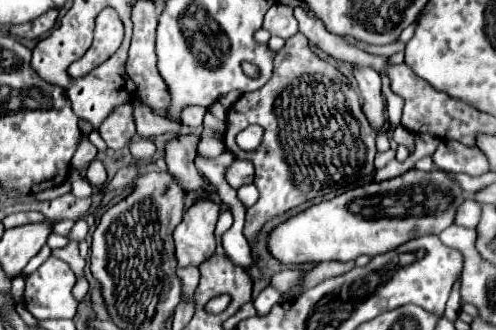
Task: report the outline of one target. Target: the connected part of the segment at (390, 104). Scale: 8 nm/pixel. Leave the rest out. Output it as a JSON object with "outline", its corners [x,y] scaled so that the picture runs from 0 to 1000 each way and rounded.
{"outline":[[[768,224],[768,242],[770,242],[770,282],[772,288],[778,288],[778,336],[780,336],[780,355],[782,367],[786,370],[786,391],[782,397],[782,415],[786,421],[786,448],[792,455],[798,455],[802,445],[802,436],[790,421],[790,391],[802,379],[808,376],[808,352],[810,352],[810,333],[815,306],[808,294],[796,288],[786,264],[784,264],[784,245],[782,233],[776,224]]]}

